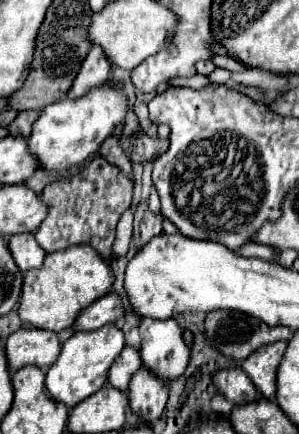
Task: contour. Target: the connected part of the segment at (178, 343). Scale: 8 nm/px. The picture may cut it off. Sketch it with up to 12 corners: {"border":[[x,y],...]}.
{"border":[[142,318],[142,362],[166,386],[190,364],[176,320]]}

